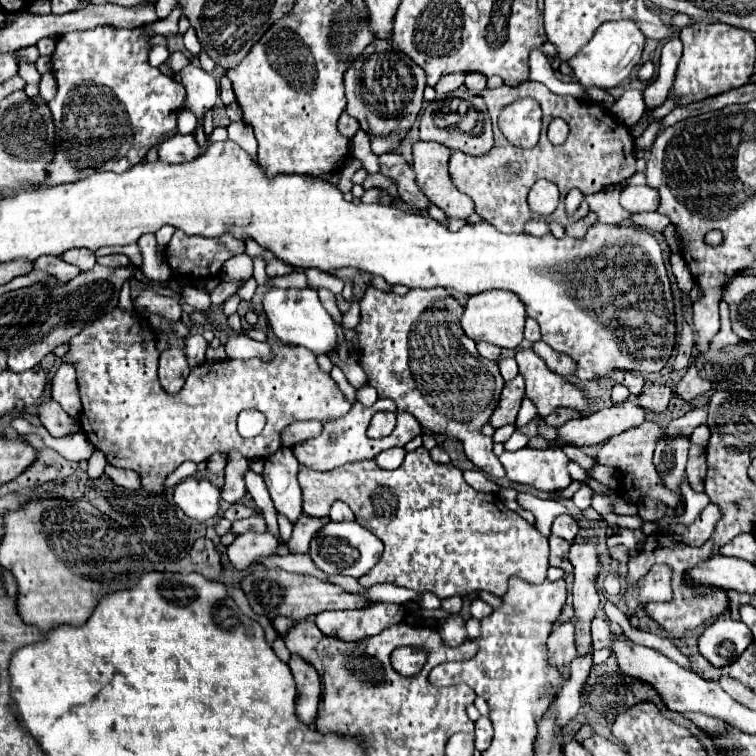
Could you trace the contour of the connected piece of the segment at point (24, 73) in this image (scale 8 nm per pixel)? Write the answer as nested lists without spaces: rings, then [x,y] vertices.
[[[19,60],[19,76],[27,84],[39,84],[41,82],[41,74],[35,70],[35,64],[27,64],[23,60]]]

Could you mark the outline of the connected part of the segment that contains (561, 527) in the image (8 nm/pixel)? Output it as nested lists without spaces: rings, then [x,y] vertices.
[[[563,514],[563,516],[557,516],[557,518],[553,520],[551,534],[557,534],[557,536],[561,536],[561,538],[573,542],[573,538],[577,536],[577,528],[579,528],[577,522],[575,522],[571,516]]]

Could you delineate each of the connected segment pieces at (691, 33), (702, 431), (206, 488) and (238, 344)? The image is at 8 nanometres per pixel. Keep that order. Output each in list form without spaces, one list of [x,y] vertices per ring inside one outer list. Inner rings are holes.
[[[701,20],[683,28],[679,38],[683,42],[683,56],[679,60],[675,84],[671,88],[671,94],[679,98],[679,104],[705,100],[709,96],[717,96],[731,88],[743,86],[755,70],[755,38],[743,28]]]
[[[705,424],[697,426],[693,430],[693,434],[691,434],[691,442],[697,444],[697,446],[707,446],[707,442],[709,442],[709,428]]]
[[[187,478],[175,486],[175,504],[193,520],[207,524],[219,512],[219,488],[205,478]]]
[[[231,334],[227,344],[227,358],[253,358],[259,356],[263,360],[271,360],[271,344],[269,342],[257,342],[243,334]]]

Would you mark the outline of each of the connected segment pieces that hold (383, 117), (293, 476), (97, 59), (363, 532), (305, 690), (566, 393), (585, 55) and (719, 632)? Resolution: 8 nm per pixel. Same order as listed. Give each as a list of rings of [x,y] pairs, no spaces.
[[[373,40],[345,72],[347,114],[357,118],[361,128],[375,136],[389,132],[405,136],[423,106],[425,86],[425,70],[421,66],[409,60],[409,56],[397,50],[389,40]]]
[[[281,448],[265,460],[265,482],[275,504],[275,510],[295,522],[303,514],[303,496],[297,484],[299,462],[291,448]]]
[[[109,24],[81,32],[67,32],[57,38],[51,56],[57,96],[49,102],[55,120],[57,152],[49,164],[49,180],[43,186],[77,182],[103,170],[125,172],[141,162],[163,134],[175,128],[177,112],[181,110],[181,104],[185,104],[185,88],[175,78],[165,76],[159,68],[149,64],[149,40],[151,34],[147,32],[147,26],[113,28]]]
[[[329,522],[313,538],[309,554],[311,554],[313,562],[327,574],[343,574],[343,576],[361,578],[379,562],[379,558],[383,554],[383,544],[373,532],[359,526],[357,522]]]
[[[291,656],[289,668],[293,672],[295,686],[297,686],[295,714],[299,720],[303,720],[303,724],[313,726],[315,716],[317,716],[317,706],[319,706],[319,694],[321,694],[319,674],[315,672],[313,666],[309,666],[299,656]]]
[[[519,348],[517,354],[515,354],[515,360],[517,360],[517,364],[519,364],[519,374],[525,378],[525,394],[527,394],[527,398],[537,406],[541,418],[549,416],[549,414],[551,414],[553,410],[557,410],[557,408],[573,408],[573,410],[583,412],[583,410],[587,410],[587,408],[591,406],[593,400],[589,398],[589,394],[587,394],[583,388],[579,388],[577,384],[567,382],[565,376],[553,372],[553,370],[545,364],[545,360],[543,360],[539,354],[535,354],[533,348]]]
[[[633,20],[605,22],[605,24],[601,24],[601,28],[597,28],[597,32],[585,44],[585,48],[581,48],[581,52],[577,52],[577,56],[573,56],[565,62],[573,68],[575,78],[583,86],[597,86],[597,88],[609,90],[609,88],[621,84],[631,74],[631,70],[639,64],[643,44],[645,44],[645,36]]]
[[[719,618],[699,636],[699,652],[717,668],[735,662],[749,644],[753,644],[749,626],[733,618]]]

